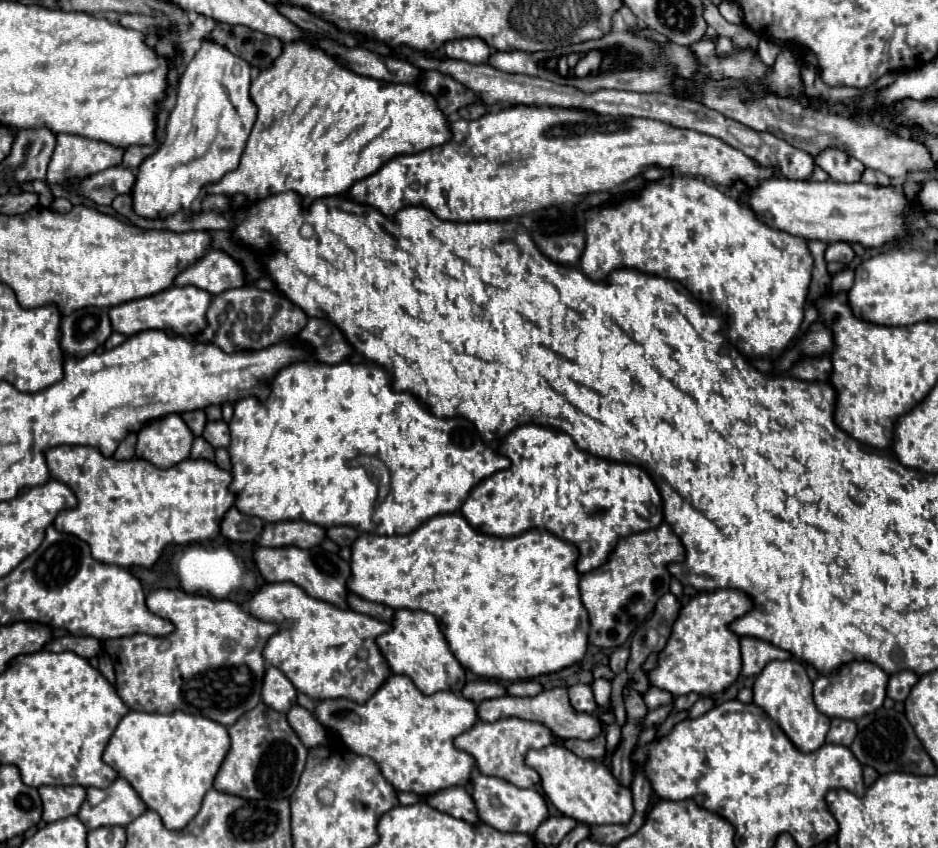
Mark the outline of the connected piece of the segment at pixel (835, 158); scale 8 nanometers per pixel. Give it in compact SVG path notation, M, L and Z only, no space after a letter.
M838 149L822 151L822 155L816 155L814 161L830 175L832 181L840 183L856 183L864 171L864 165L858 159L850 159L850 155Z

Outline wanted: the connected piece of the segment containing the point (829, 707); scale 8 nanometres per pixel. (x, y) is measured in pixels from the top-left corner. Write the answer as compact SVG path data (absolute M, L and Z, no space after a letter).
M850 661L844 663L836 671L836 675L824 675L824 673L818 675L818 679L814 681L814 703L818 711L822 711L828 717L858 719L882 707L886 697L886 683L888 683L888 673L882 671L878 665L870 661Z

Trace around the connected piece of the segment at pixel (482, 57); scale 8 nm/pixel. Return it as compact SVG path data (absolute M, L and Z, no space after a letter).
M478 37L448 41L444 45L444 51L446 51L446 57L460 59L466 63L486 63L490 57L490 47Z

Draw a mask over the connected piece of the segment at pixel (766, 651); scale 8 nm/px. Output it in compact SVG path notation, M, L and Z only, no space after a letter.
M740 637L740 649L742 649L742 675L758 675L766 663L774 659L790 659L792 655L788 651L782 651L774 647L768 641L756 639L756 637Z

